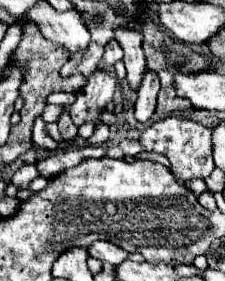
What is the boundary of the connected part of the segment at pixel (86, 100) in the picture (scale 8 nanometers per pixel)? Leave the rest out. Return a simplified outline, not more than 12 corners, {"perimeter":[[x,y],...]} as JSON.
{"perimeter":[[96,69],[76,103],[74,125],[100,123],[100,109],[112,101],[118,79]]}

